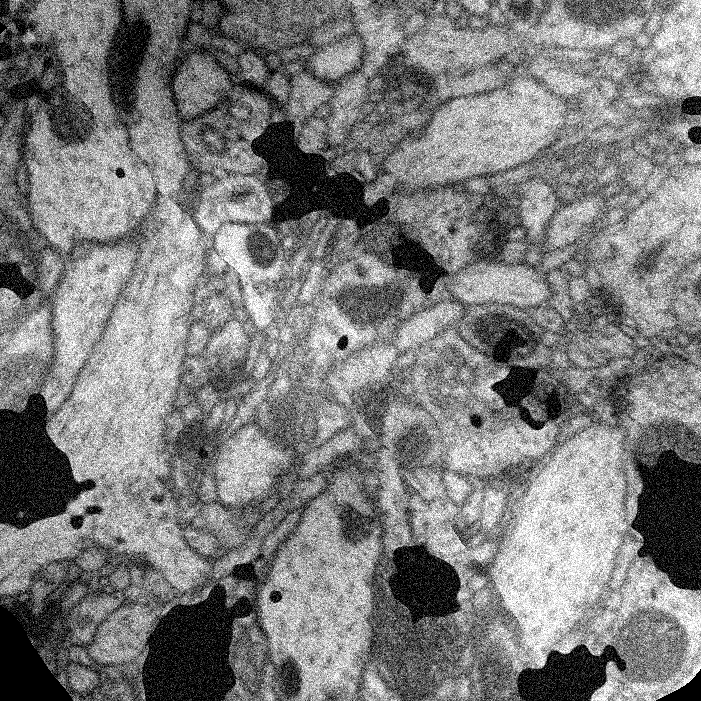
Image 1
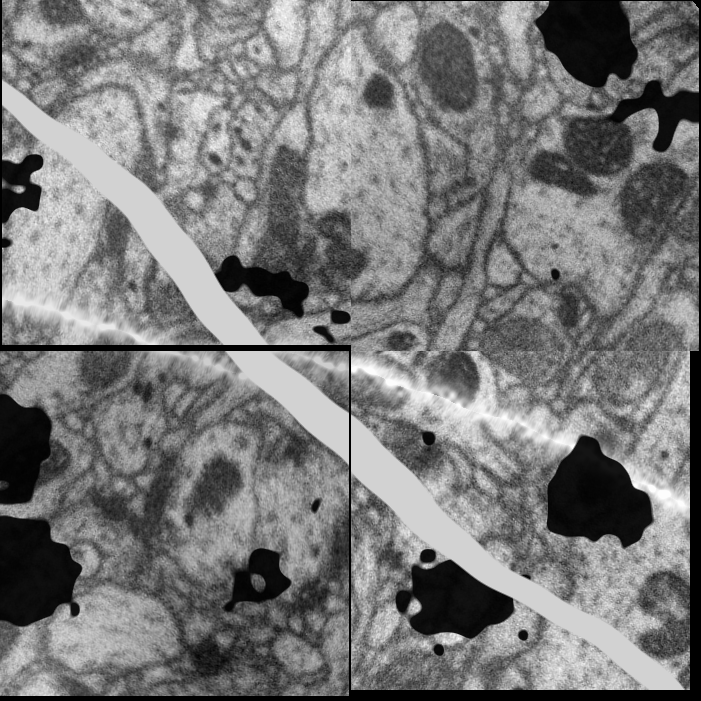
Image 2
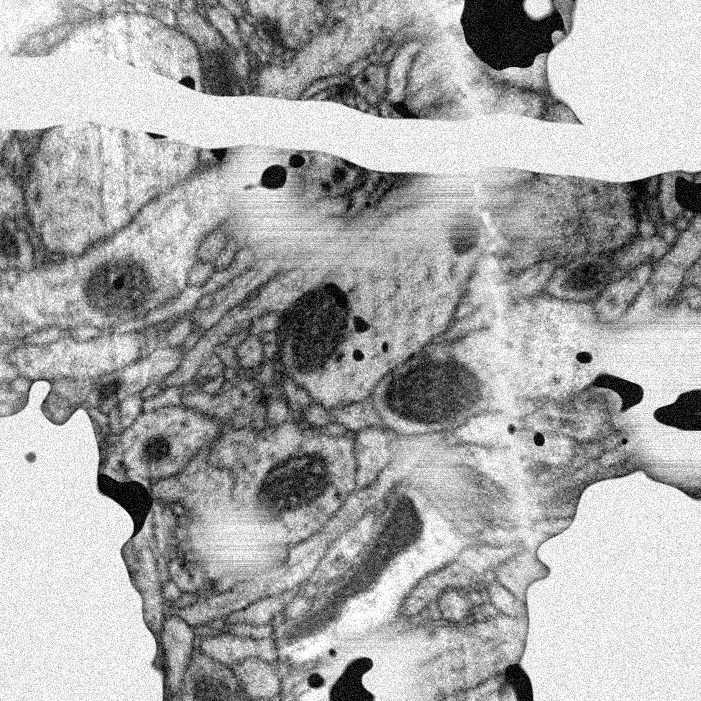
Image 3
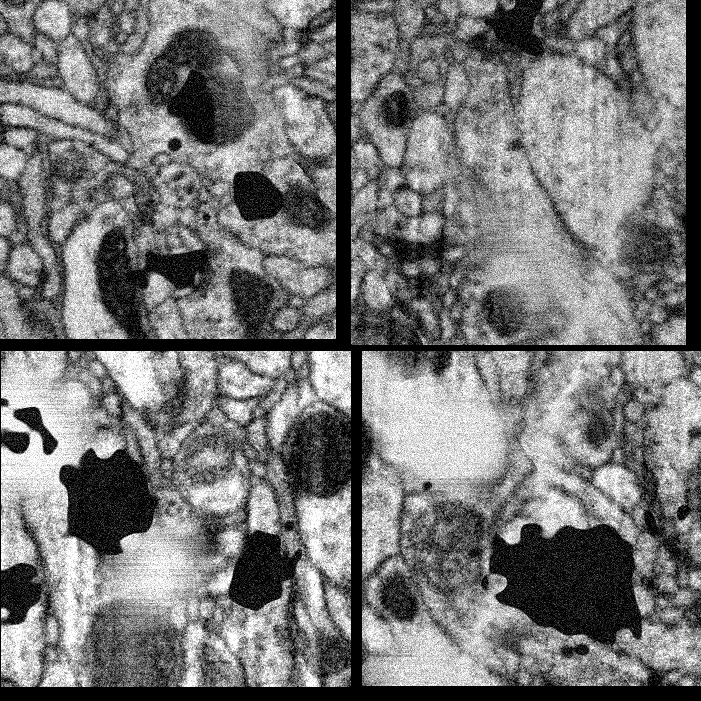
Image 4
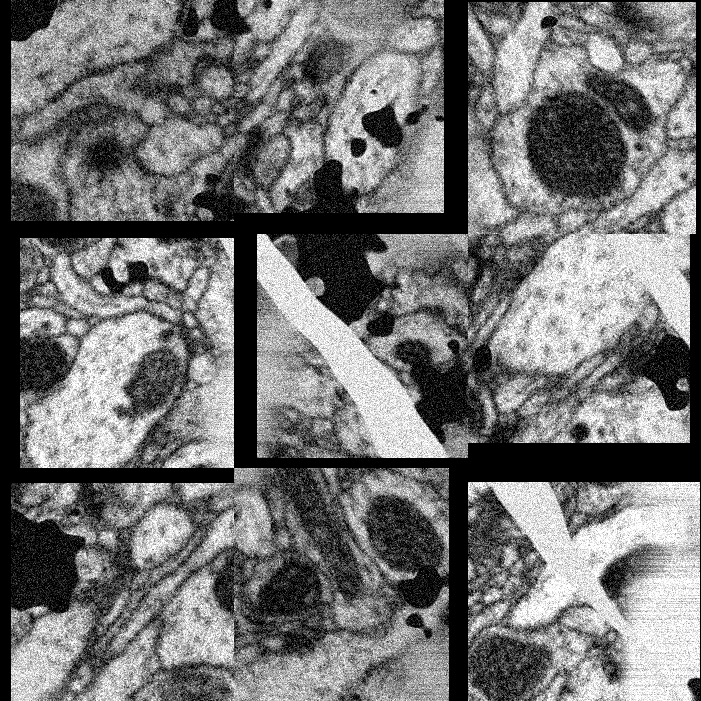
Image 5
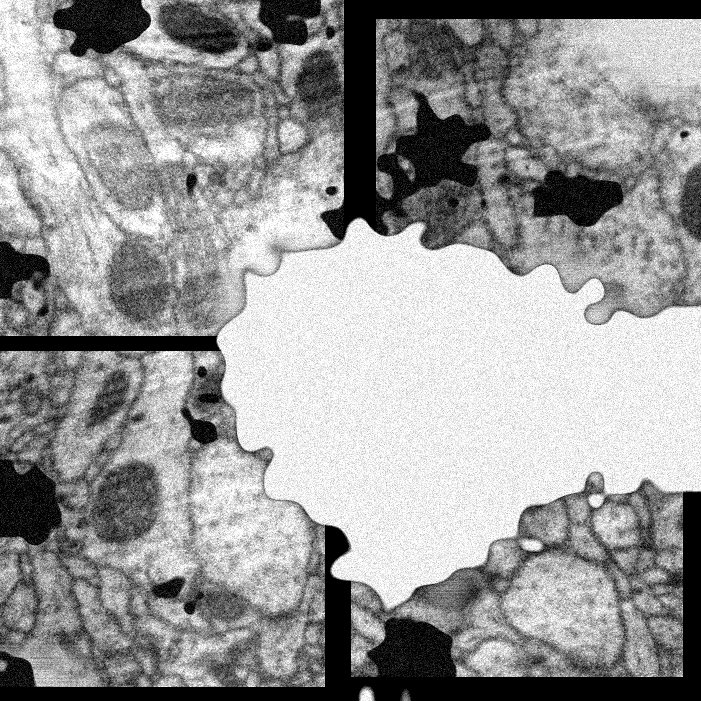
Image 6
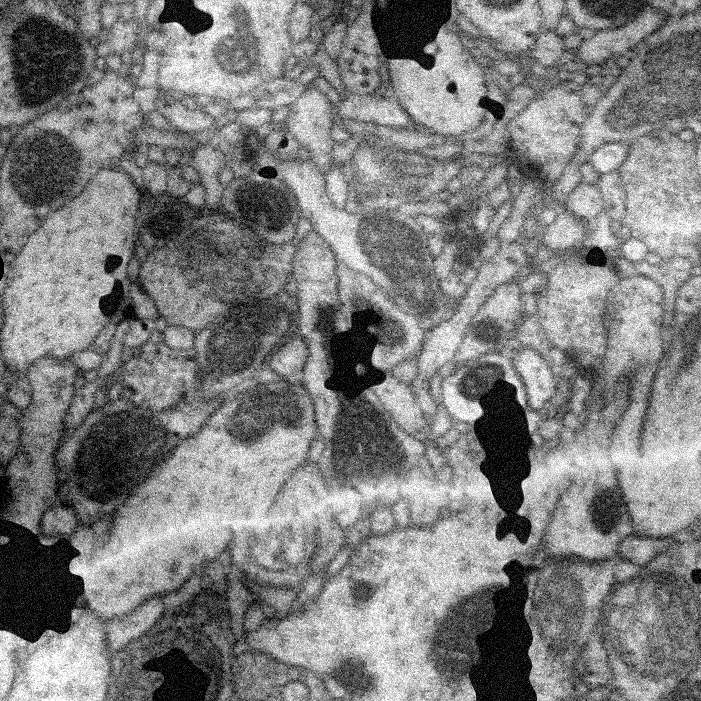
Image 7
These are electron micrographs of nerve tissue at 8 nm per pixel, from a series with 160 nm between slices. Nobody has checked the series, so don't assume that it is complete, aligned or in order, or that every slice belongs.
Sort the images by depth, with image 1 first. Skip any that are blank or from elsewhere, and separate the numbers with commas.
1, 7, 2, 6, 3, 4, 5

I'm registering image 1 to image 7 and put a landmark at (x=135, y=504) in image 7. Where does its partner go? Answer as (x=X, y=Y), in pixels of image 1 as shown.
(x=362, y=637)

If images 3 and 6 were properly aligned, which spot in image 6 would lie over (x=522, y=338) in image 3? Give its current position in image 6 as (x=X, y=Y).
(x=338, y=179)

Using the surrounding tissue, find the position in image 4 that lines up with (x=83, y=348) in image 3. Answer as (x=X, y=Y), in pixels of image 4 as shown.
(x=441, y=102)

